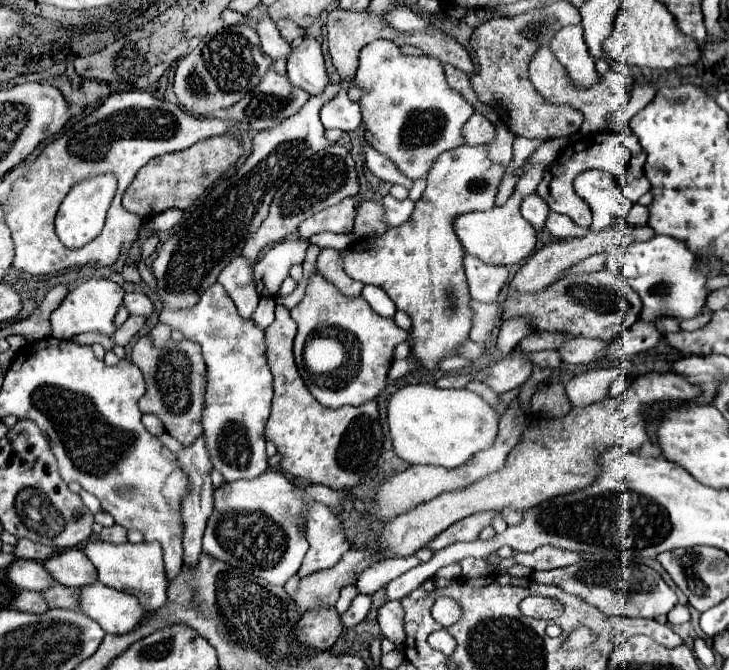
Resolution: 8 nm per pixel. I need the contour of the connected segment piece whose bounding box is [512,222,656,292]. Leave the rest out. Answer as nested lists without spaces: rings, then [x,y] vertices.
[[[622,222],[618,226],[610,226],[610,228],[602,230],[602,232],[590,232],[584,238],[574,238],[574,240],[564,240],[564,242],[552,242],[552,244],[540,248],[534,256],[530,256],[526,260],[526,264],[516,272],[516,276],[512,280],[512,288],[522,290],[522,292],[536,292],[536,290],[546,288],[548,284],[556,282],[558,276],[564,270],[568,270],[570,266],[582,262],[584,258],[588,258],[588,256],[592,256],[596,252],[606,252],[606,250],[616,248],[616,246],[630,246],[632,242],[646,242],[646,240],[650,240],[654,236],[656,234],[654,234],[654,230],[648,224],[644,224],[644,226],[632,226],[628,222]]]

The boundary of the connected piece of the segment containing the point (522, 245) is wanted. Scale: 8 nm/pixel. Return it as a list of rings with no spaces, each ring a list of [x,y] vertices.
[[[516,190],[504,206],[494,206],[486,212],[470,212],[458,216],[454,220],[454,230],[466,252],[478,256],[486,264],[504,264],[504,266],[514,266],[524,258],[528,258],[536,246],[534,242],[536,230],[520,214],[520,202],[524,196],[526,194],[522,190]]]

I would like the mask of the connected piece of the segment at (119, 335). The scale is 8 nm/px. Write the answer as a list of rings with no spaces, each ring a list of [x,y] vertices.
[[[128,316],[128,320],[116,330],[114,334],[114,342],[120,344],[120,346],[126,346],[134,334],[138,334],[138,330],[146,324],[146,318],[144,316]]]

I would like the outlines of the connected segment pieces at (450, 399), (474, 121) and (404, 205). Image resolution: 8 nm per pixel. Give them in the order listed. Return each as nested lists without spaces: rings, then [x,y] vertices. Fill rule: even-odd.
[[[416,384],[400,388],[388,404],[388,424],[396,454],[408,464],[434,464],[458,468],[470,458],[490,448],[498,434],[500,416],[476,392],[442,390],[432,384]]]
[[[474,114],[462,128],[462,136],[464,136],[464,144],[470,146],[478,146],[478,144],[486,144],[494,138],[494,124],[484,116],[484,114]]]
[[[384,196],[382,204],[386,208],[386,222],[388,226],[400,226],[400,222],[406,222],[414,210],[414,202],[410,198],[396,200],[394,196]]]

